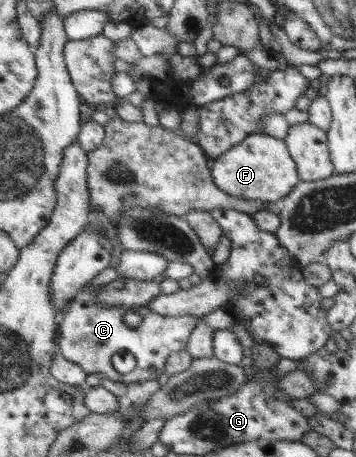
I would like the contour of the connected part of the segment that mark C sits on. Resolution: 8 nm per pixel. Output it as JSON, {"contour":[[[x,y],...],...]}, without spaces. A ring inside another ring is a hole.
{"contour":[[[88,286],[86,288],[83,287],[75,294],[65,315],[60,319],[59,354],[79,364],[88,374],[97,375],[102,382],[105,379],[120,383],[156,380],[160,378],[160,374],[165,373],[168,359],[173,352],[187,350],[192,331],[199,322],[198,317],[191,315],[184,317],[160,316],[160,314],[154,314],[146,305],[132,308],[124,308],[124,306],[110,308],[110,306],[102,306],[102,303],[99,303],[99,293],[100,289],[90,290]],[[128,310],[134,310],[134,312],[142,314],[142,318],[144,318],[144,321],[142,321],[142,324],[137,329],[130,328],[124,322],[124,316],[128,314]],[[120,350],[128,352],[136,358],[136,367],[129,373],[120,374],[112,366],[112,358]]]}

